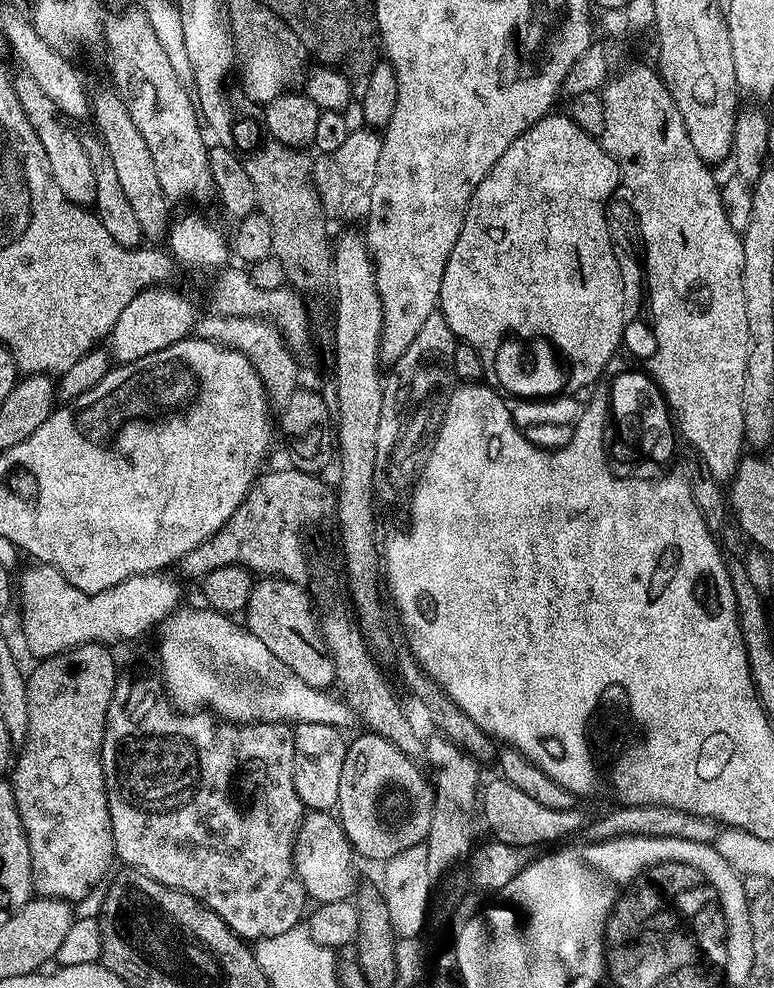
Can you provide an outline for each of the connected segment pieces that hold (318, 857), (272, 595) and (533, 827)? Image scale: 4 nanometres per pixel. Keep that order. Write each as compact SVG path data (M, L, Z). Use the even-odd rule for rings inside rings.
M312 810L305 815L296 829L296 844L292 847L292 862L296 877L302 882L305 893L313 896L316 904L329 904L347 900L358 887L356 864L352 861L354 849L344 833L339 819L328 810Z
M260 578L252 585L252 593L246 609L246 627L254 633L306 686L314 686L321 690L333 687L336 671L332 655L324 639L320 637L320 625L314 615L314 600L307 591L299 588L299 583L279 578Z
M495 778L483 785L480 794L480 812L484 814L490 826L493 839L506 842L507 845L536 848L538 844L556 842L578 828L578 812L549 810L539 805L534 798L527 797L518 787L511 785L502 778Z

